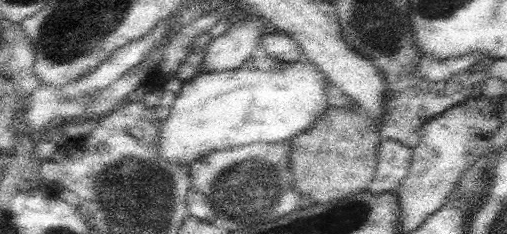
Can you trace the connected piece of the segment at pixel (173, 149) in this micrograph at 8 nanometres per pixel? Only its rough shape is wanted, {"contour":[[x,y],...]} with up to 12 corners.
{"contour":[[305,57],[201,71],[161,122],[159,154],[290,140],[330,108]]}

